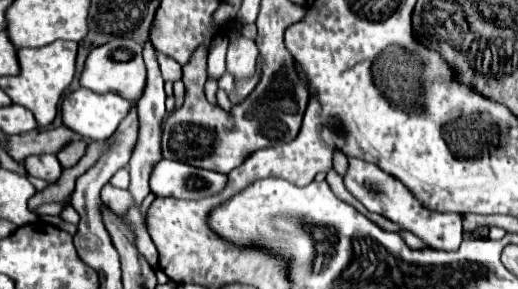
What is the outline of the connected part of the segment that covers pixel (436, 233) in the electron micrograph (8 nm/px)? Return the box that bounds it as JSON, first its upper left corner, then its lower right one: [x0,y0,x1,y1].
[344,159,462,249]

